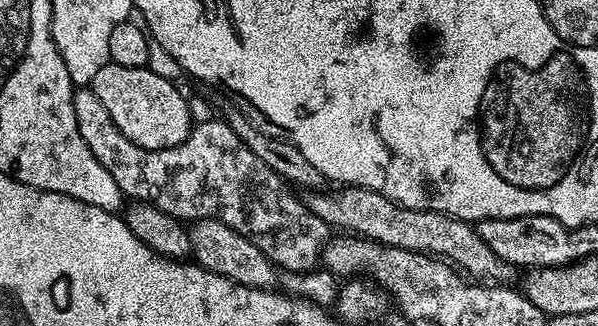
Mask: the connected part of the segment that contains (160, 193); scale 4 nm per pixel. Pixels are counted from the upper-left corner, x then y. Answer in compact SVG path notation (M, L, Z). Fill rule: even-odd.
M89 87L75 89L73 115L77 115L77 131L81 131L81 139L85 139L97 163L101 163L101 167L113 175L113 183L117 183L124 198L149 201L184 223L217 219L225 223L225 227L233 227L233 231L245 235L249 243L253 243L275 266L287 273L305 273L320 264L323 249L329 240L329 227L317 219L313 211L309 211L306 200L292 186L272 169L265 167L265 163L261 163L261 159L257 159L257 155L245 147L243 140L231 130L226 120L216 119L195 125L187 140L177 147L146 149L129 140L117 127L117 123L109 119L109 111L105 111L101 99L97 99Z

